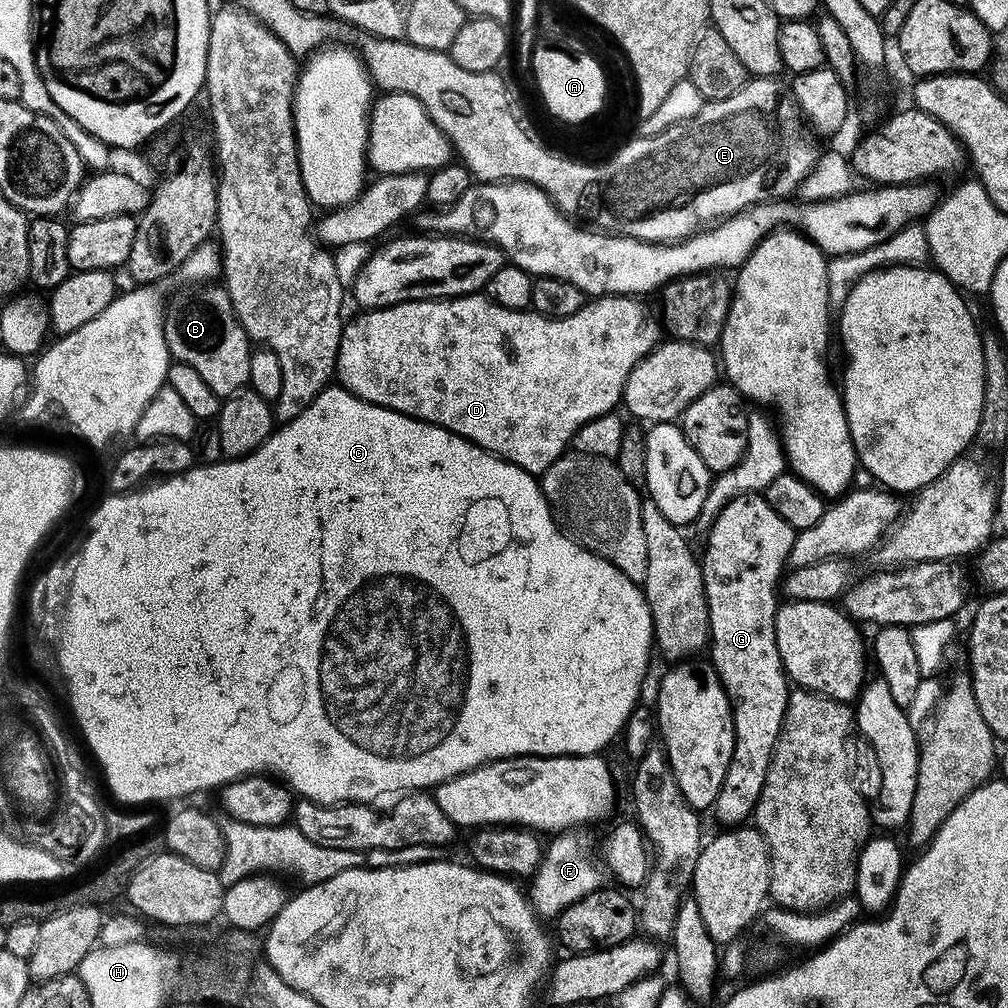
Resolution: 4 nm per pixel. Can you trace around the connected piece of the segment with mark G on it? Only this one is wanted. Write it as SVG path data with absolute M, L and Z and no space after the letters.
M749 494L747 496L735 496L730 502L726 502L726 506L722 506L722 510L714 518L711 528L707 529L708 545L704 548L704 556L700 560L700 569L702 570L702 578L704 579L704 596L708 599L708 617L710 618L710 663L715 668L718 678L722 682L722 686L726 690L729 700L732 701L732 721L734 722L734 754L730 766L726 766L726 778L722 778L722 790L718 794L714 805L714 813L718 819L724 823L724 826L740 826L745 823L744 820L753 815L756 811L756 803L762 794L762 786L766 782L766 774L770 770L770 762L774 754L774 746L778 742L778 734L782 730L782 722L786 714L786 706L788 705L788 694L790 691L790 681L788 673L784 671L784 663L778 654L778 642L776 641L776 609L778 607L778 599L776 600L776 592L778 596L778 585L781 583L782 577L786 572L788 564L788 555L794 546L794 538L796 537L796 529L792 528L782 517L770 507L770 502L766 502L763 495Z

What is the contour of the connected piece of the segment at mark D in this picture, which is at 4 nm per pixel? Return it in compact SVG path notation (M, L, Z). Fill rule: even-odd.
M487 295L453 296L443 300L404 300L389 308L374 308L361 311L344 325L344 333L340 336L340 349L336 359L336 375L339 387L345 388L360 400L376 404L379 408L389 408L401 412L415 420L424 420L427 424L437 424L480 448L509 460L514 466L533 474L542 474L549 466L569 451L576 431L586 422L598 418L602 414L613 411L621 403L626 378L630 378L630 370L638 366L638 362L646 354L650 354L657 344L661 343L662 328L652 321L652 316L644 312L639 299L631 296L606 296L589 299L578 310L578 314L570 314L570 318L553 320L541 316L535 310L506 310L506 306L498 306Z

